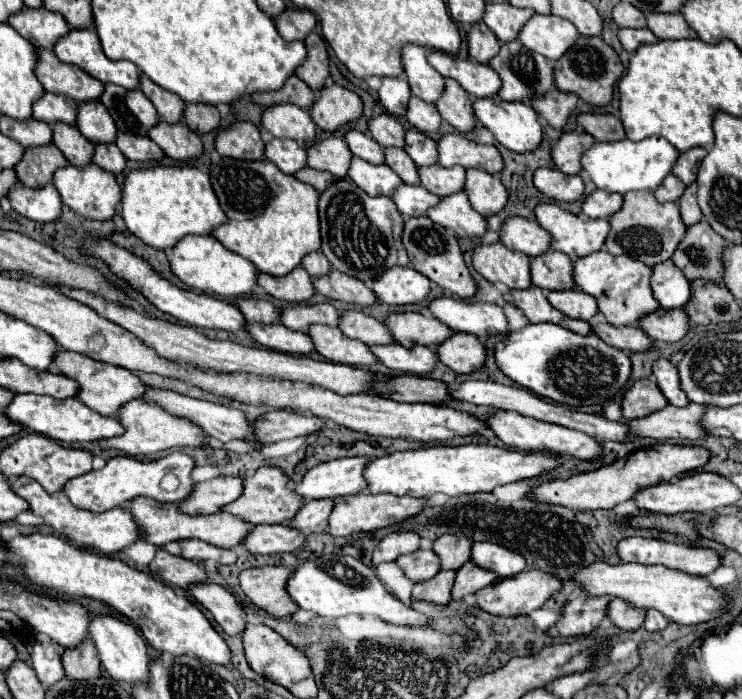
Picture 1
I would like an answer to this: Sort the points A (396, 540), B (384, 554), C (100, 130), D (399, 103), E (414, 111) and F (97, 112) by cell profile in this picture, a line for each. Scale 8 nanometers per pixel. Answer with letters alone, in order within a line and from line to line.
A B
C F
D
E

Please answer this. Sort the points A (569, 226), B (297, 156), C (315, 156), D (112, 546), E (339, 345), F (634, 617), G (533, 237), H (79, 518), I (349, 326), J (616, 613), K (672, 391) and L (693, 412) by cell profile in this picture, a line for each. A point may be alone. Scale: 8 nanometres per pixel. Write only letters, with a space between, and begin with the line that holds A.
A
B
C
D H
E
F J
G
I
K
L

